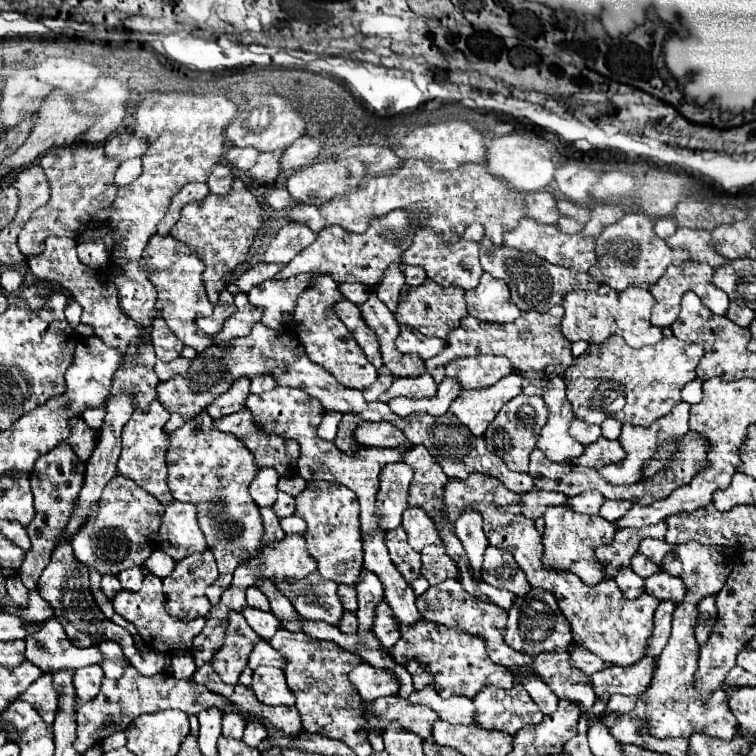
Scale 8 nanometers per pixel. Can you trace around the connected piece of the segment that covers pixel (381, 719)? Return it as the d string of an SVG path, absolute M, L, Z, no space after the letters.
M384 696L374 700L374 708L368 708L368 726L380 726L380 732L390 722L400 722L406 730L428 740L432 736L434 720L440 720L426 704L410 704L400 696Z

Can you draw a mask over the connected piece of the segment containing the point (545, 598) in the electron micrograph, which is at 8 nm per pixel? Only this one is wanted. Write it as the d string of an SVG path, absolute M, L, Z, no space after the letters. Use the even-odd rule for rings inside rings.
M532 588L528 596L514 598L512 608L508 610L508 626L506 626L506 644L516 648L518 652L526 652L530 656L538 656L540 652L550 652L554 648L568 646L570 640L570 624L562 616L554 596L544 590ZM530 602L544 602L544 604L530 604Z

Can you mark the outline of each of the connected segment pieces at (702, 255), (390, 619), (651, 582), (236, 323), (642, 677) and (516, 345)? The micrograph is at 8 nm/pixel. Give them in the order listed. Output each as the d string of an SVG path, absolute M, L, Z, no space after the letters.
M678 228L674 236L666 238L666 244L676 248L676 246L686 246L690 250L690 260L696 262L706 262L712 268L718 268L720 264L726 264L728 260L716 254L712 248L712 236L708 230L690 230L690 228Z
M386 602L378 604L376 608L376 618L374 618L374 634L378 636L380 644L390 650L398 642L398 620L394 620L394 614L390 612L390 606Z
M658 572L646 580L646 592L656 596L658 600L674 600L674 604L680 604L682 596L686 594L686 586L676 576Z
M238 292L236 294L236 312L234 312L234 316L230 316L224 322L222 332L218 332L212 338L214 338L214 342L218 342L218 340L232 340L232 338L238 338L238 336L248 336L250 328L254 324L258 324L260 318L262 318L262 308L252 308L250 300L246 300L246 294Z
M646 656L646 660L640 660L638 664L634 664L634 668L606 668L600 670L596 674L592 674L592 688L598 696L608 694L636 694L642 692L642 688L650 686L650 680L654 678L654 668L656 668L656 660L654 664L650 664L650 658Z
M554 306L548 312L522 312L522 316L514 322L506 324L494 324L494 322L484 322L476 320L472 316L466 316L462 324L456 330L450 330L446 336L446 348L426 360L426 372L432 372L434 382L438 384L438 368L444 368L450 360L458 356L478 356L478 354L494 354L494 356L506 356L514 368L520 370L548 370L552 366L560 366L560 376L566 372L566 368L572 366L572 352L570 352L570 342L562 336L560 324L562 324L564 308Z

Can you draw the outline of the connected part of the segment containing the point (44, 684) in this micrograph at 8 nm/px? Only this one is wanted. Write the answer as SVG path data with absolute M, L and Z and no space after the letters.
M42 674L18 700L34 704L42 720L46 720L46 724L52 724L58 708L58 694L52 688L52 674Z

